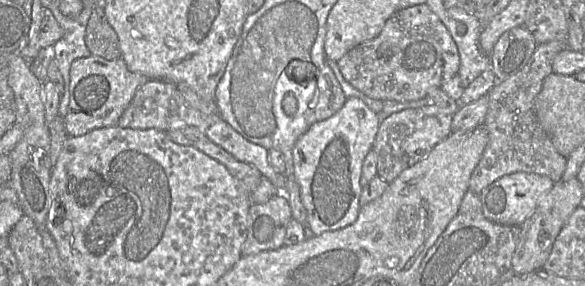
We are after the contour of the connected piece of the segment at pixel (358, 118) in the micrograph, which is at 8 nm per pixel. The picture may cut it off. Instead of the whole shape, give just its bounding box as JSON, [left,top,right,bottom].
[293,97,381,236]

